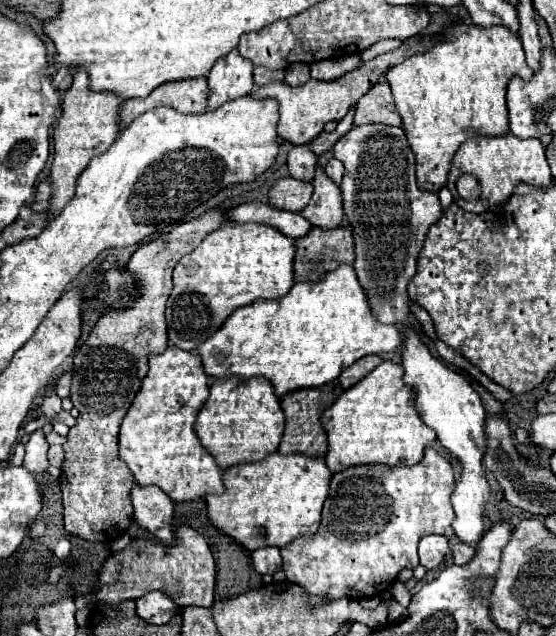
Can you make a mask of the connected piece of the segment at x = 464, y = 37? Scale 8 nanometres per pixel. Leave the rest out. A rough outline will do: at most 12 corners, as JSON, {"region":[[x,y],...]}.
{"region":[[454,22],[386,72],[418,186],[458,146],[508,134],[506,86],[528,82],[504,26]]}

